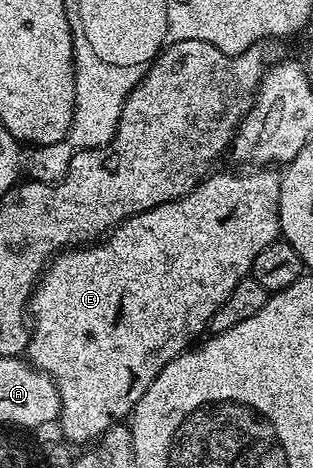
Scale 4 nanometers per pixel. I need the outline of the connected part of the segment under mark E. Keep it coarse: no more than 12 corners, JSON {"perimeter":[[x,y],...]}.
{"perimeter":[[206,176],[46,265],[27,360],[96,442],[281,233]]}

